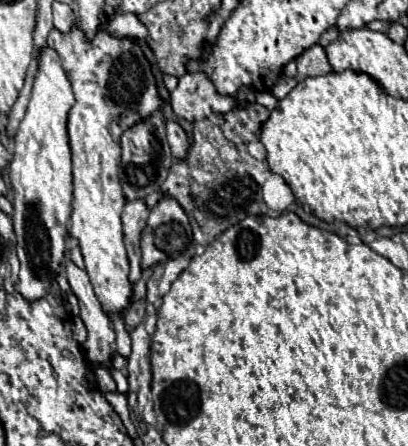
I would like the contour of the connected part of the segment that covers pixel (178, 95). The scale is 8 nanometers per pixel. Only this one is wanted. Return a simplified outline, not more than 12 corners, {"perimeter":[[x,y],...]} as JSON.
{"perimeter":[[204,73],[170,93],[178,119],[202,121],[238,101],[220,97]]}

